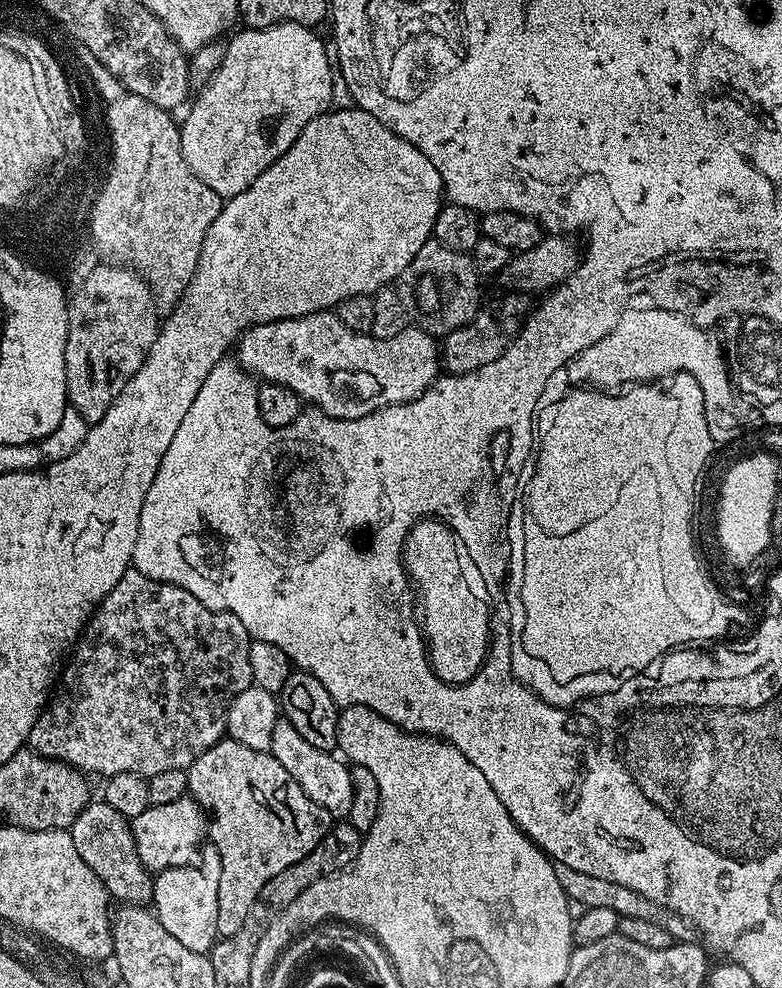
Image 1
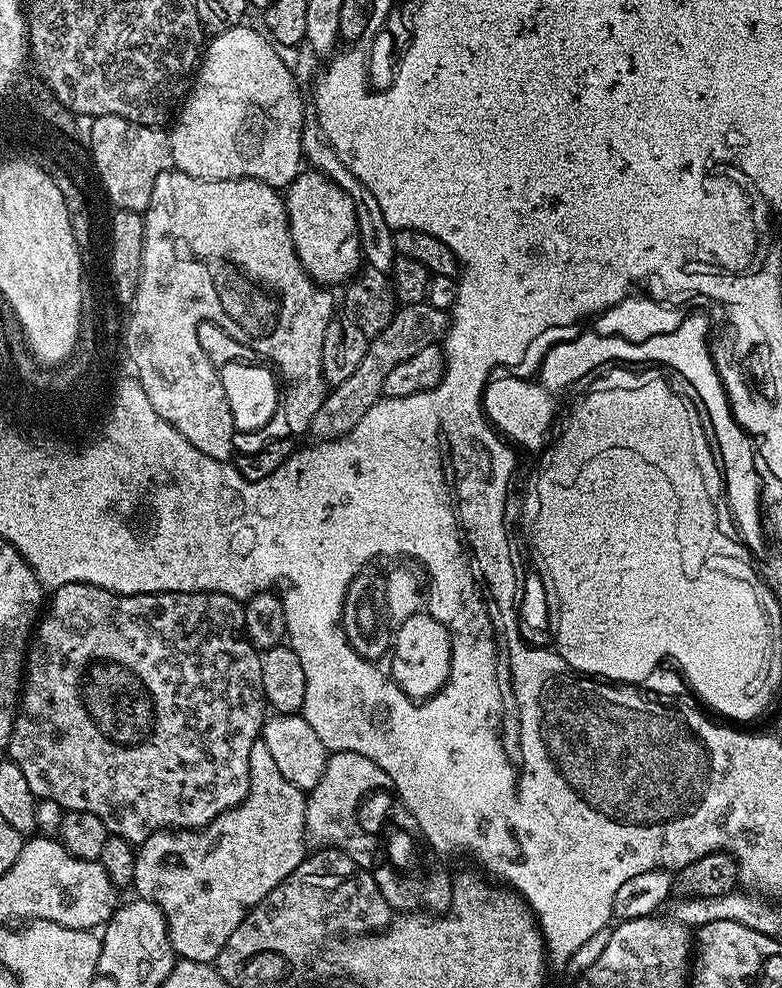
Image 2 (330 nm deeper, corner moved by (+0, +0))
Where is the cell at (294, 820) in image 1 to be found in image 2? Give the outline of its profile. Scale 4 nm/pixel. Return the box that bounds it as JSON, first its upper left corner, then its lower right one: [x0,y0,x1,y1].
[131,742,306,964]

